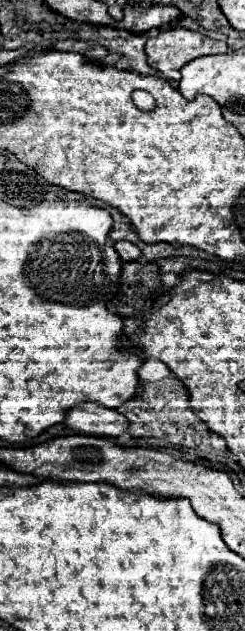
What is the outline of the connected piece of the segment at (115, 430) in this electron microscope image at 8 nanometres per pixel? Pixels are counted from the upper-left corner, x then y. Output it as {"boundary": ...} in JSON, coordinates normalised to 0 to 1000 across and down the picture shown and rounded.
{"boundary":[[[392,637],[310,640],[302,647],[286,647],[269,653],[261,672],[310,685],[433,694],[473,694],[522,678],[522,666],[498,656]]]}

